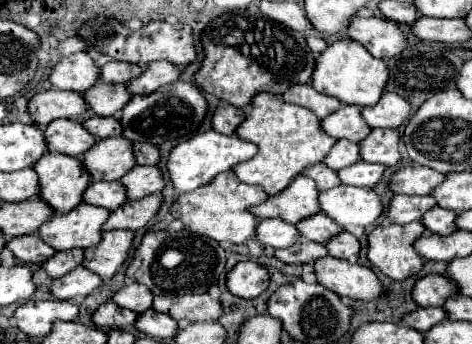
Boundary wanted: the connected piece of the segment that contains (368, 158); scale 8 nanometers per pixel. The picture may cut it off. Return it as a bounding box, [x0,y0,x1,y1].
[359,128,399,166]

